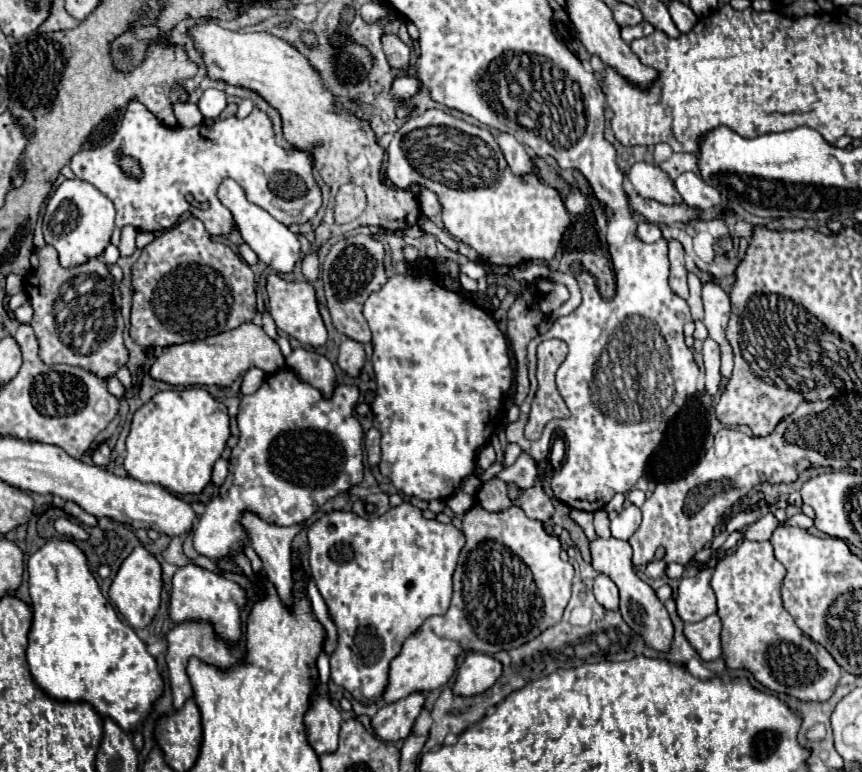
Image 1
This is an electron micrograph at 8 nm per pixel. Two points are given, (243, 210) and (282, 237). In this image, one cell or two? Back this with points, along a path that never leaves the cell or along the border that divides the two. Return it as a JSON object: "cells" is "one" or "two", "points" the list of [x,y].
{"cells":"one","points":[[262,225]]}

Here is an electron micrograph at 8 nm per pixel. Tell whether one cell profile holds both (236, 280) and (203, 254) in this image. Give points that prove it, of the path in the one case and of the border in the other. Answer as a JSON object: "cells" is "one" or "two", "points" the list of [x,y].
{"cells":"one","points":[[227,275]]}

